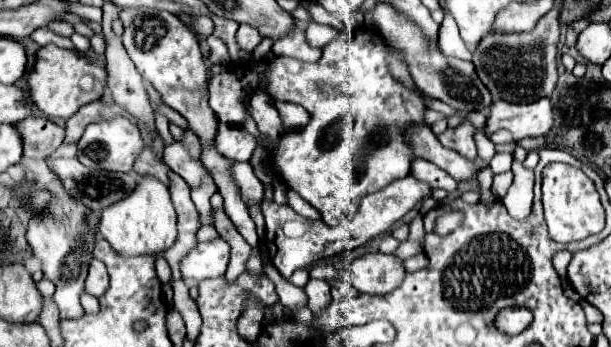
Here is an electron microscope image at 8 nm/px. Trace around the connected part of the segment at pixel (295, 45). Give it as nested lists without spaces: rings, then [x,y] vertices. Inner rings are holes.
[[[294,28],[288,36],[276,40],[272,50],[274,50],[276,56],[288,56],[288,58],[304,60],[304,62],[316,62],[322,56],[320,48],[312,48],[306,42],[306,36],[304,36],[302,28]]]

